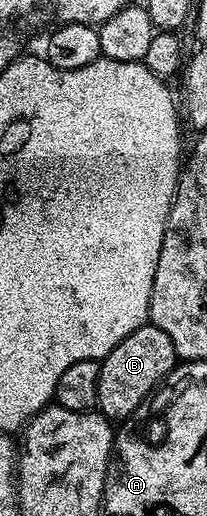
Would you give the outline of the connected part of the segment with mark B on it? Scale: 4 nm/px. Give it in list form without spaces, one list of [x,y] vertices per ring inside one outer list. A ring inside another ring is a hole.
[[[148,321],[133,329],[133,333],[129,333],[129,337],[125,337],[125,341],[117,344],[99,363],[98,410],[112,421],[128,419],[173,370],[176,362],[173,341],[169,341],[169,336],[161,333],[154,323]]]

